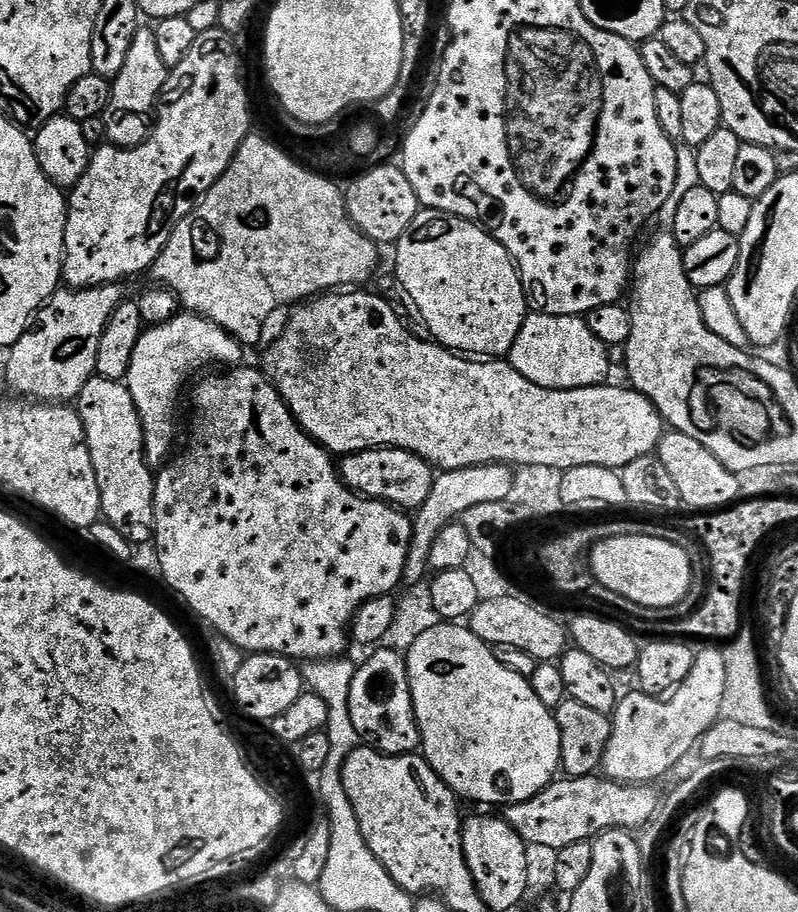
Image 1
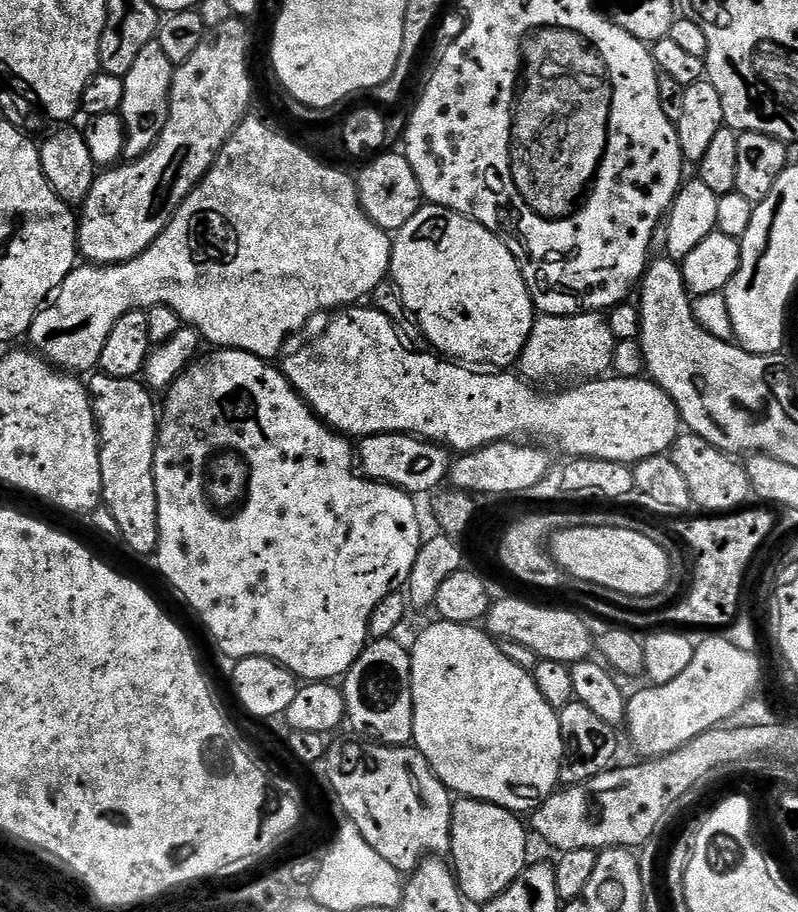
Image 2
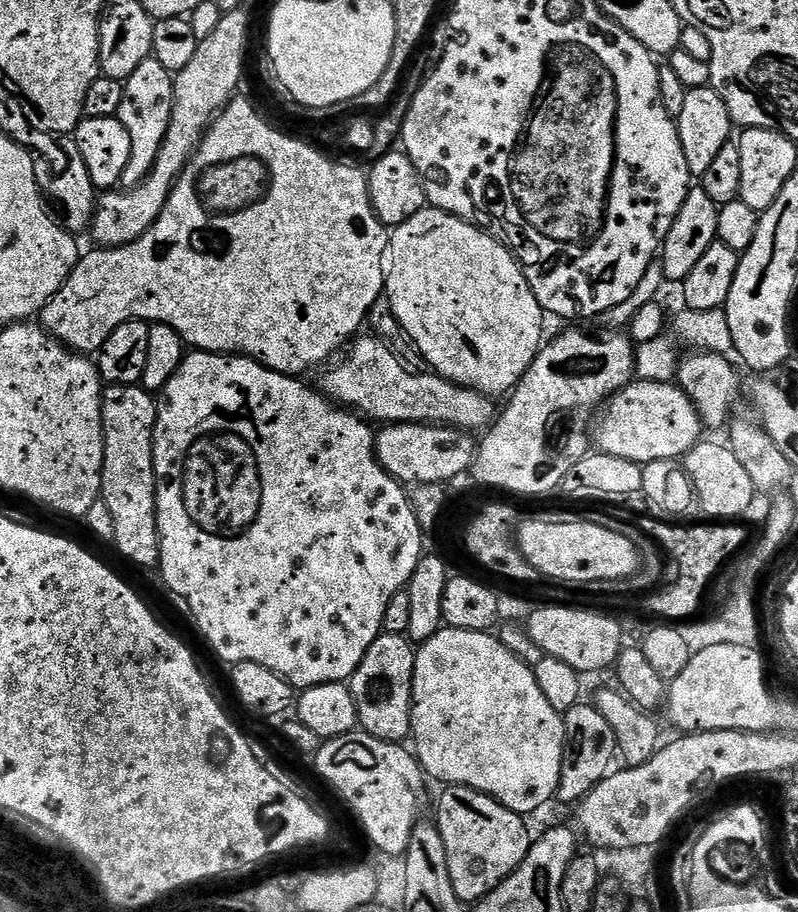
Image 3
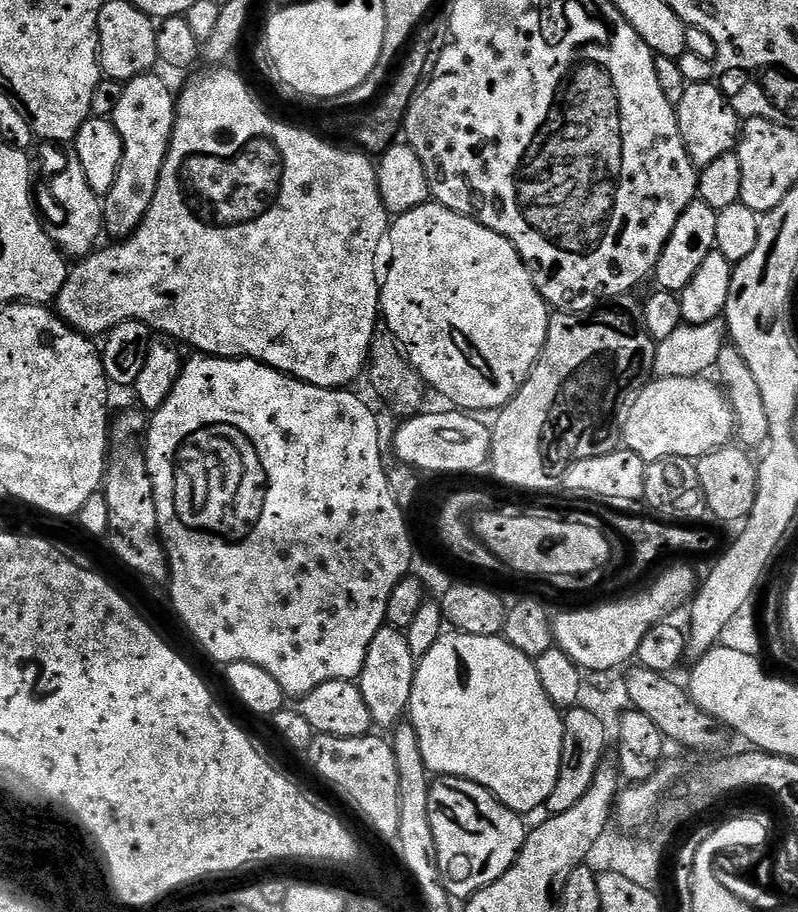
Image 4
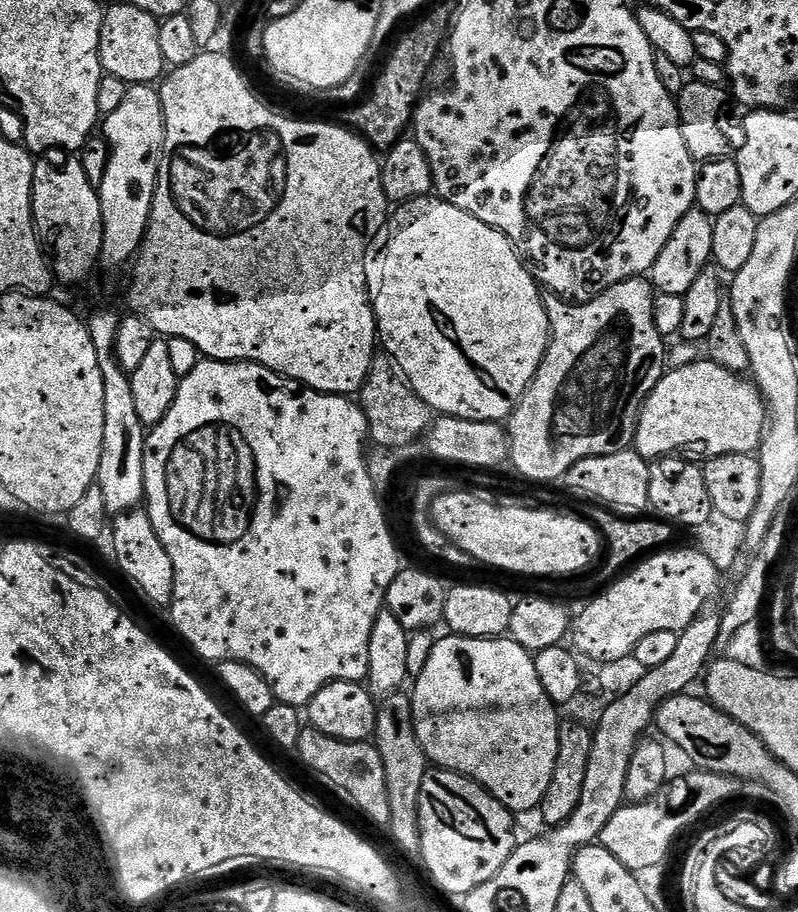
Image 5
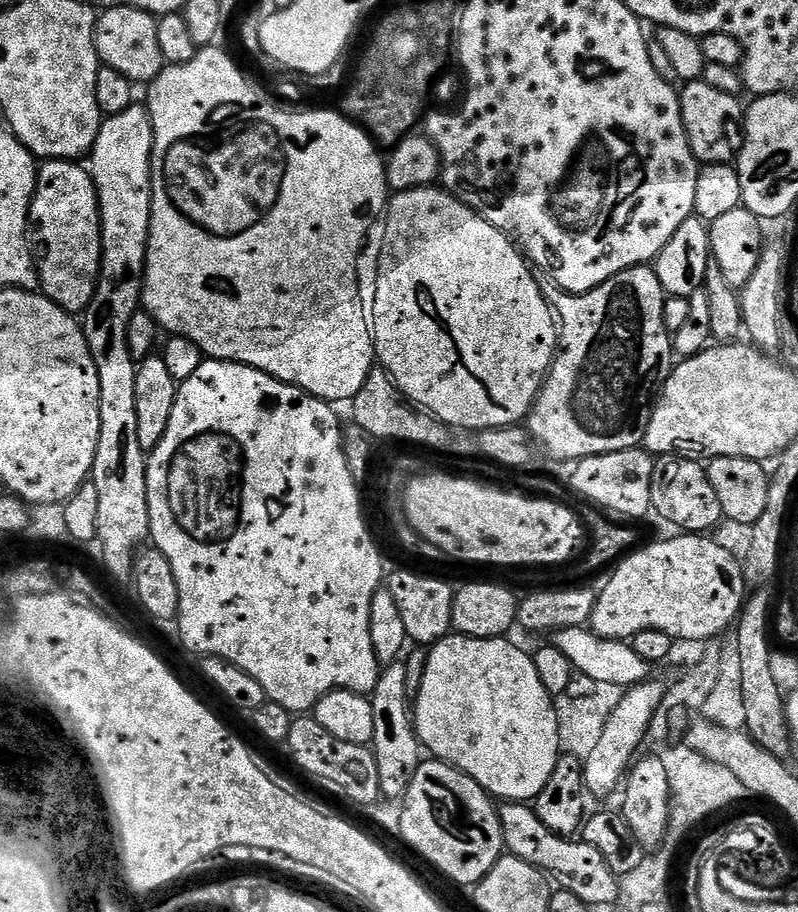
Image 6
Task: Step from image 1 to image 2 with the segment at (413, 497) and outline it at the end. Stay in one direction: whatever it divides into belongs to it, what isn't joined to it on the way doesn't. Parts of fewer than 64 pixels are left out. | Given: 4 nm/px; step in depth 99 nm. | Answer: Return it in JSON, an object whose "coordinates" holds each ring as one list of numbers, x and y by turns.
{"coordinates":[[397,432,381,436,366,436,358,444,358,468,370,480,389,484,403,492,435,493,440,483,450,476,450,456,441,445,420,439,419,436,403,436]]}

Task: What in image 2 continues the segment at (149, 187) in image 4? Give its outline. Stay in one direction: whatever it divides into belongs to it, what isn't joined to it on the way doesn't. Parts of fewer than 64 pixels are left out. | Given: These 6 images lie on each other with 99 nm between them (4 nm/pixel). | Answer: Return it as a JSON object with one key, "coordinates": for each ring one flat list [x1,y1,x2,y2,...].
{"coordinates":[[154,42,146,45,142,54,134,58,134,66,124,75,122,106,119,118,124,128,125,161,137,160,152,149,154,142,162,134,168,117,168,95,172,92,172,73,174,66]]}

